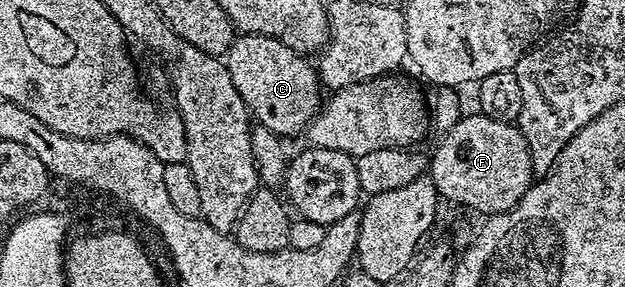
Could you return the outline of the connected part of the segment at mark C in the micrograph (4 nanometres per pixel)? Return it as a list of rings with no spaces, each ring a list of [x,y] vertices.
[[[240,33],[232,40],[226,63],[231,68],[234,85],[255,120],[261,126],[270,129],[276,136],[287,137],[286,135],[296,135],[299,131],[300,134],[307,132],[312,119],[320,112],[322,106],[320,77],[317,68],[313,64],[311,67],[304,59],[307,58],[301,52],[290,49],[282,41],[278,41],[269,35]]]

